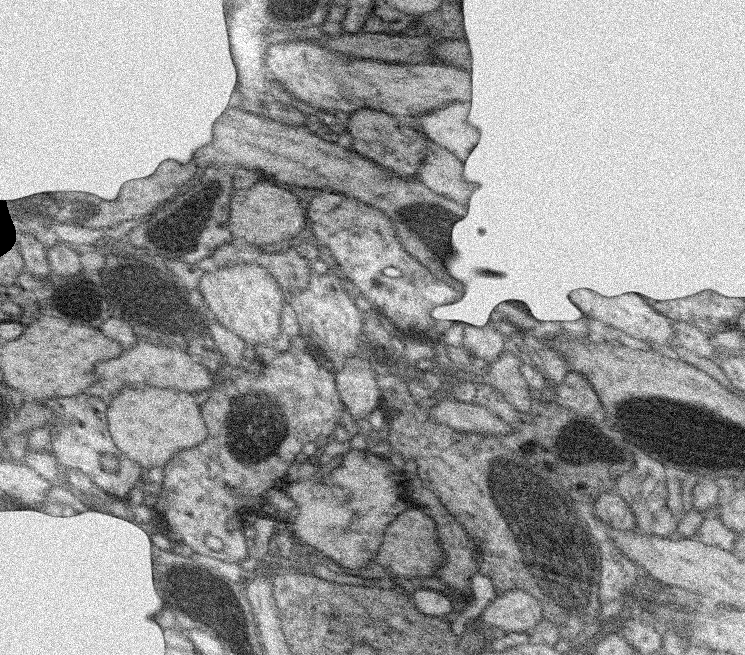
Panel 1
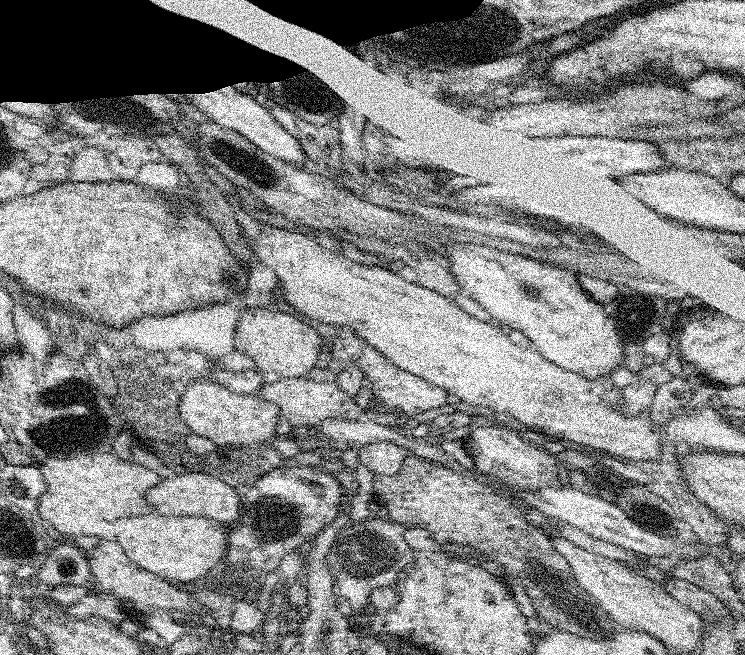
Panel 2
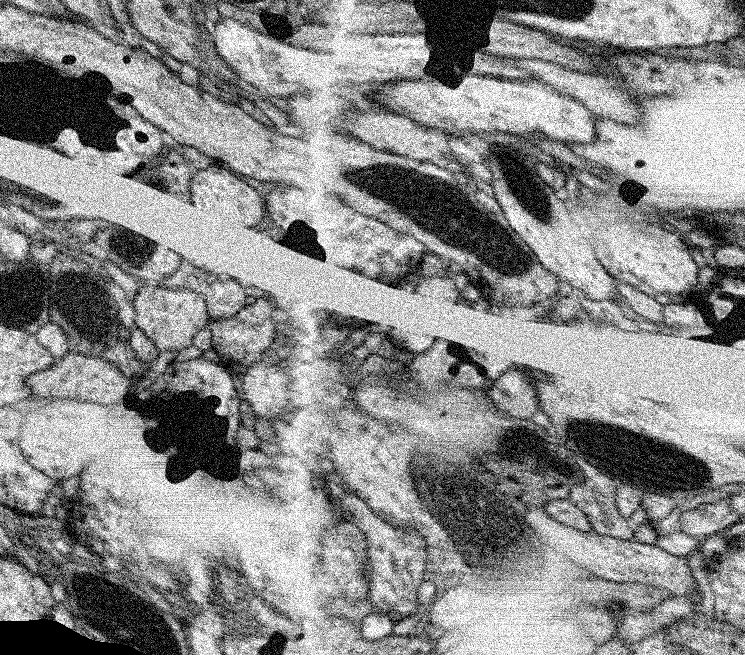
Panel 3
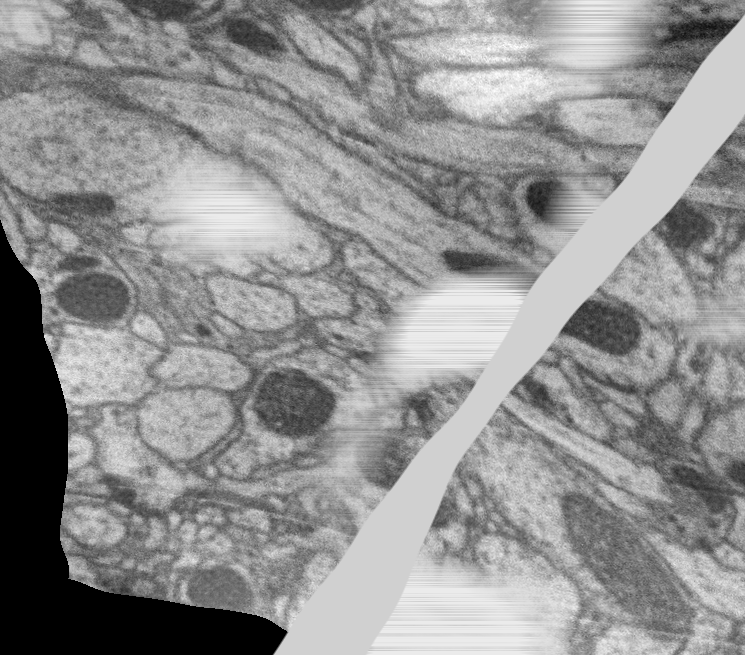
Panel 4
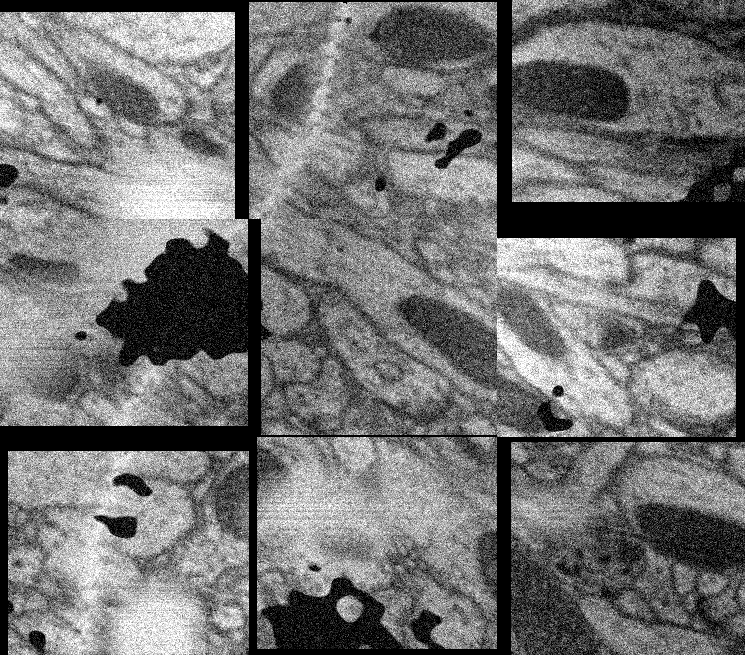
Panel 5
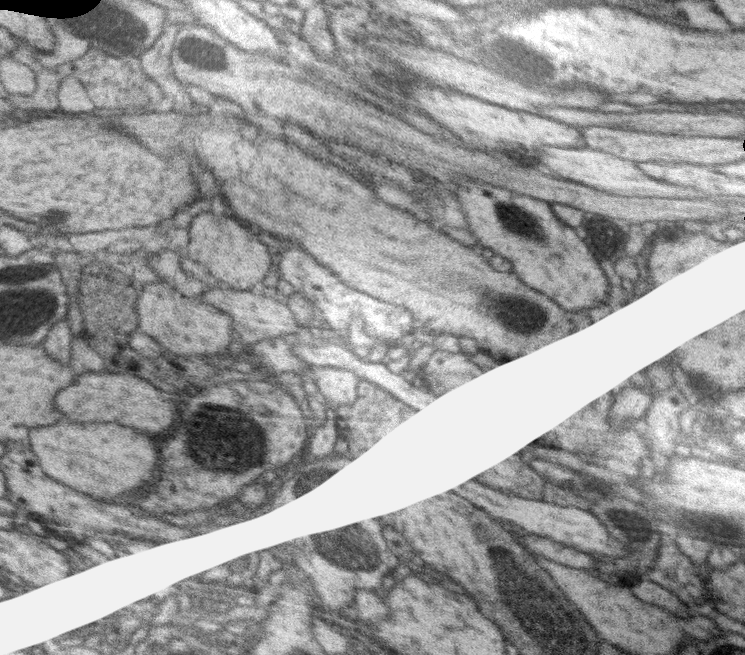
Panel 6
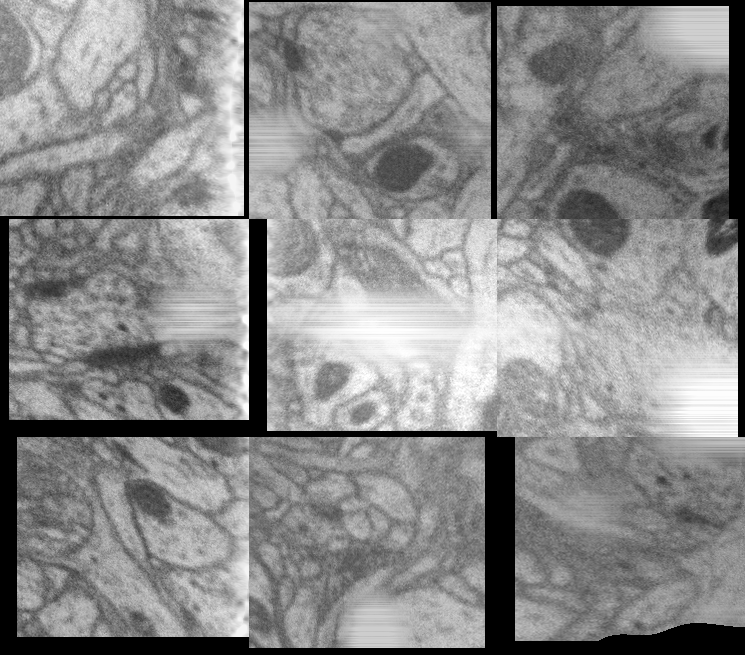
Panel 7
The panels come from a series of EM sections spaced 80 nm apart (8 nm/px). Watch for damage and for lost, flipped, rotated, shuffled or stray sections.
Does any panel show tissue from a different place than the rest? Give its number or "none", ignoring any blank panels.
7

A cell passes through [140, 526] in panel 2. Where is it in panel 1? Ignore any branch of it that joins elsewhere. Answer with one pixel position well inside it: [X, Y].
[148, 426]

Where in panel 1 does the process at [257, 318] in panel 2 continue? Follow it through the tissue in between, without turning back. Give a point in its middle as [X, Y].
[265, 214]

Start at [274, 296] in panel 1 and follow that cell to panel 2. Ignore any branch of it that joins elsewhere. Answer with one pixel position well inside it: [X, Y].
[230, 422]

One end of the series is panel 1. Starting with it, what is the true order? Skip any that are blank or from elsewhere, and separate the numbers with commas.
1, 3, 5, 4, 6, 2

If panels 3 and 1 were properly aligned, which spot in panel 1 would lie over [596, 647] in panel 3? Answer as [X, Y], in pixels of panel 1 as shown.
[648, 652]

